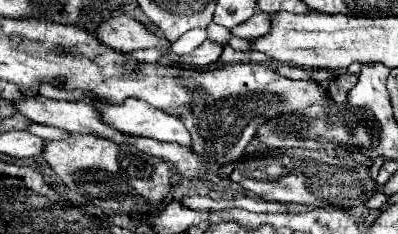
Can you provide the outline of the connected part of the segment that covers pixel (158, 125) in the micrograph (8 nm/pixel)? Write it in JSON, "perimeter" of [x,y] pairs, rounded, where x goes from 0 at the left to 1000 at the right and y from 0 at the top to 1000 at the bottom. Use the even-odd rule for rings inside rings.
{"perimeter":[[[314,427],[314,444],[294,462],[244,453],[254,504],[269,530],[284,530],[299,564],[334,573],[334,581],[369,581],[405,607],[445,607],[445,615],[480,615],[480,581],[455,504],[415,487],[354,427]]]}

